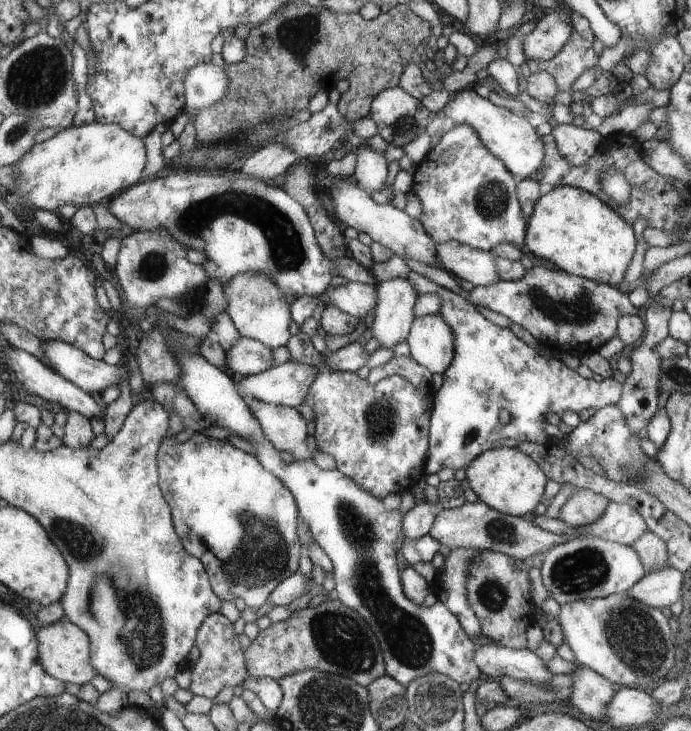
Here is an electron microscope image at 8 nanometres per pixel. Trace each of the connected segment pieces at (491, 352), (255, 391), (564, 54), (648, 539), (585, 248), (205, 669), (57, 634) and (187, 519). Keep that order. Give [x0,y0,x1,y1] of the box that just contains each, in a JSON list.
[[408,271,623,476],[236,359,318,407],[524,29,598,92],[633,529,669,575],[525,185,636,285],[187,613,251,700],[38,619,97,685],[157,433,300,609]]

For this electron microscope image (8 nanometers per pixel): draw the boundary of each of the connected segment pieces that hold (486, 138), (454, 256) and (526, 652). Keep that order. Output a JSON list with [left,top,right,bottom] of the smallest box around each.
[[442,88,545,179],[435,242,500,287],[474,644,554,684]]

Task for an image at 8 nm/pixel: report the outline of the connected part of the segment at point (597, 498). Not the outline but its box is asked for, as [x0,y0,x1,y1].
[558,489,611,527]

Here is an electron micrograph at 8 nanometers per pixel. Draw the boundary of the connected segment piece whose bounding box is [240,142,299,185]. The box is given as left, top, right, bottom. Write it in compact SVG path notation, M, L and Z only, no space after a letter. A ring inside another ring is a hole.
M274 142L258 149L248 156L240 171L243 174L253 174L258 180L274 185L276 180L299 159L298 154L282 142Z

